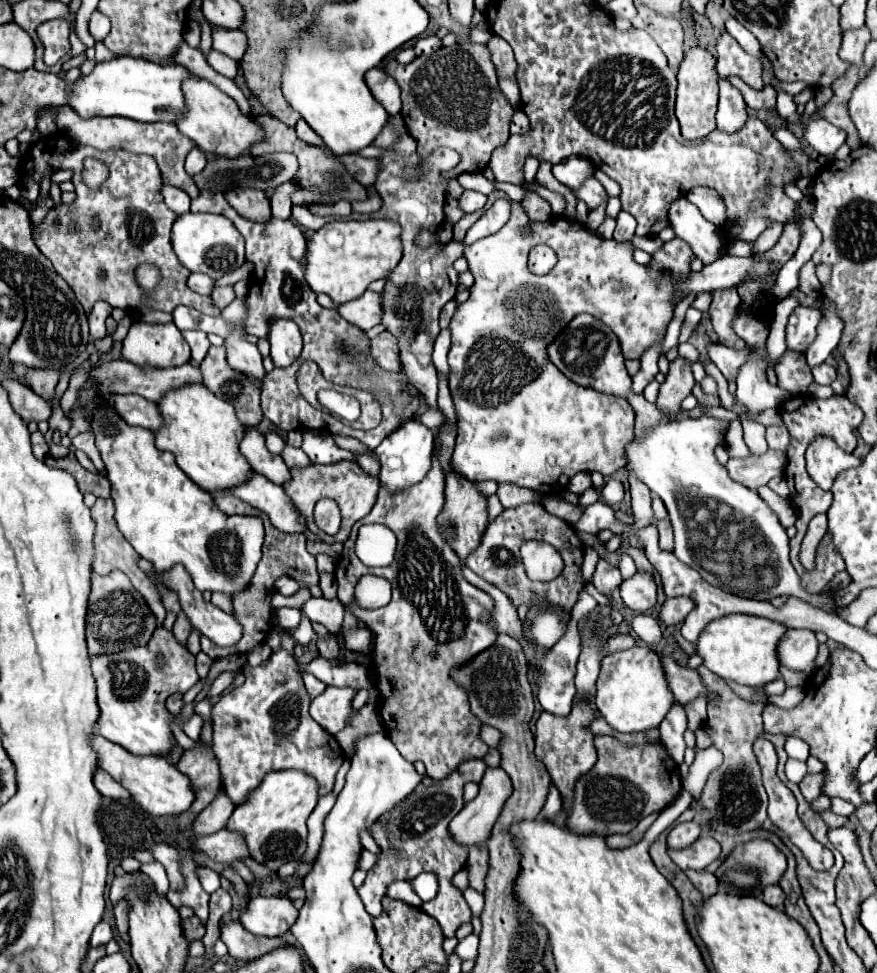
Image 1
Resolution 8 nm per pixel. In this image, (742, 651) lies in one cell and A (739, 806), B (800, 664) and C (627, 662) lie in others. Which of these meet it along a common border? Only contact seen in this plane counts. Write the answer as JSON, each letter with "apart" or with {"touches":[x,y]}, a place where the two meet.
{"A":{"touches":[713,672]},"B":{"touches":[777,645]},"C":"apart"}

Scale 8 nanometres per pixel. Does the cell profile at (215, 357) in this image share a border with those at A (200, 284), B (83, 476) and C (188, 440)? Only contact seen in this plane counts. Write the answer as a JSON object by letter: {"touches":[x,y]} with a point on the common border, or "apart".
{"A":"apart","B":"apart","C":{"touches":[228,403]}}

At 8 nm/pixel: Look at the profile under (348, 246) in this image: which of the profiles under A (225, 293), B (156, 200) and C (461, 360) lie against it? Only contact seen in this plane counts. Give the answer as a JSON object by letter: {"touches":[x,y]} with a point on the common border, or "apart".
{"A":"apart","B":"apart","C":"apart"}

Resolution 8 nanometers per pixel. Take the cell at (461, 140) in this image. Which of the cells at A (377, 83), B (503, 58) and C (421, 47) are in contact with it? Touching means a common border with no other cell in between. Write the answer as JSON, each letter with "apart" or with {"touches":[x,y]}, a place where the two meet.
{"A":{"touches":[397,84]},"B":{"touches":[491,59]},"C":{"touches":[430,54]}}

